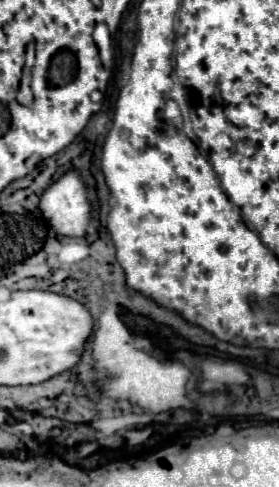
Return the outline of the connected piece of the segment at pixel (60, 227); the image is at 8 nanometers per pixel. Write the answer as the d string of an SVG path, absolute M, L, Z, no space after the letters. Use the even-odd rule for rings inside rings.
M76 174L56 180L39 200L39 210L58 234L84 236L90 222L87 189Z

